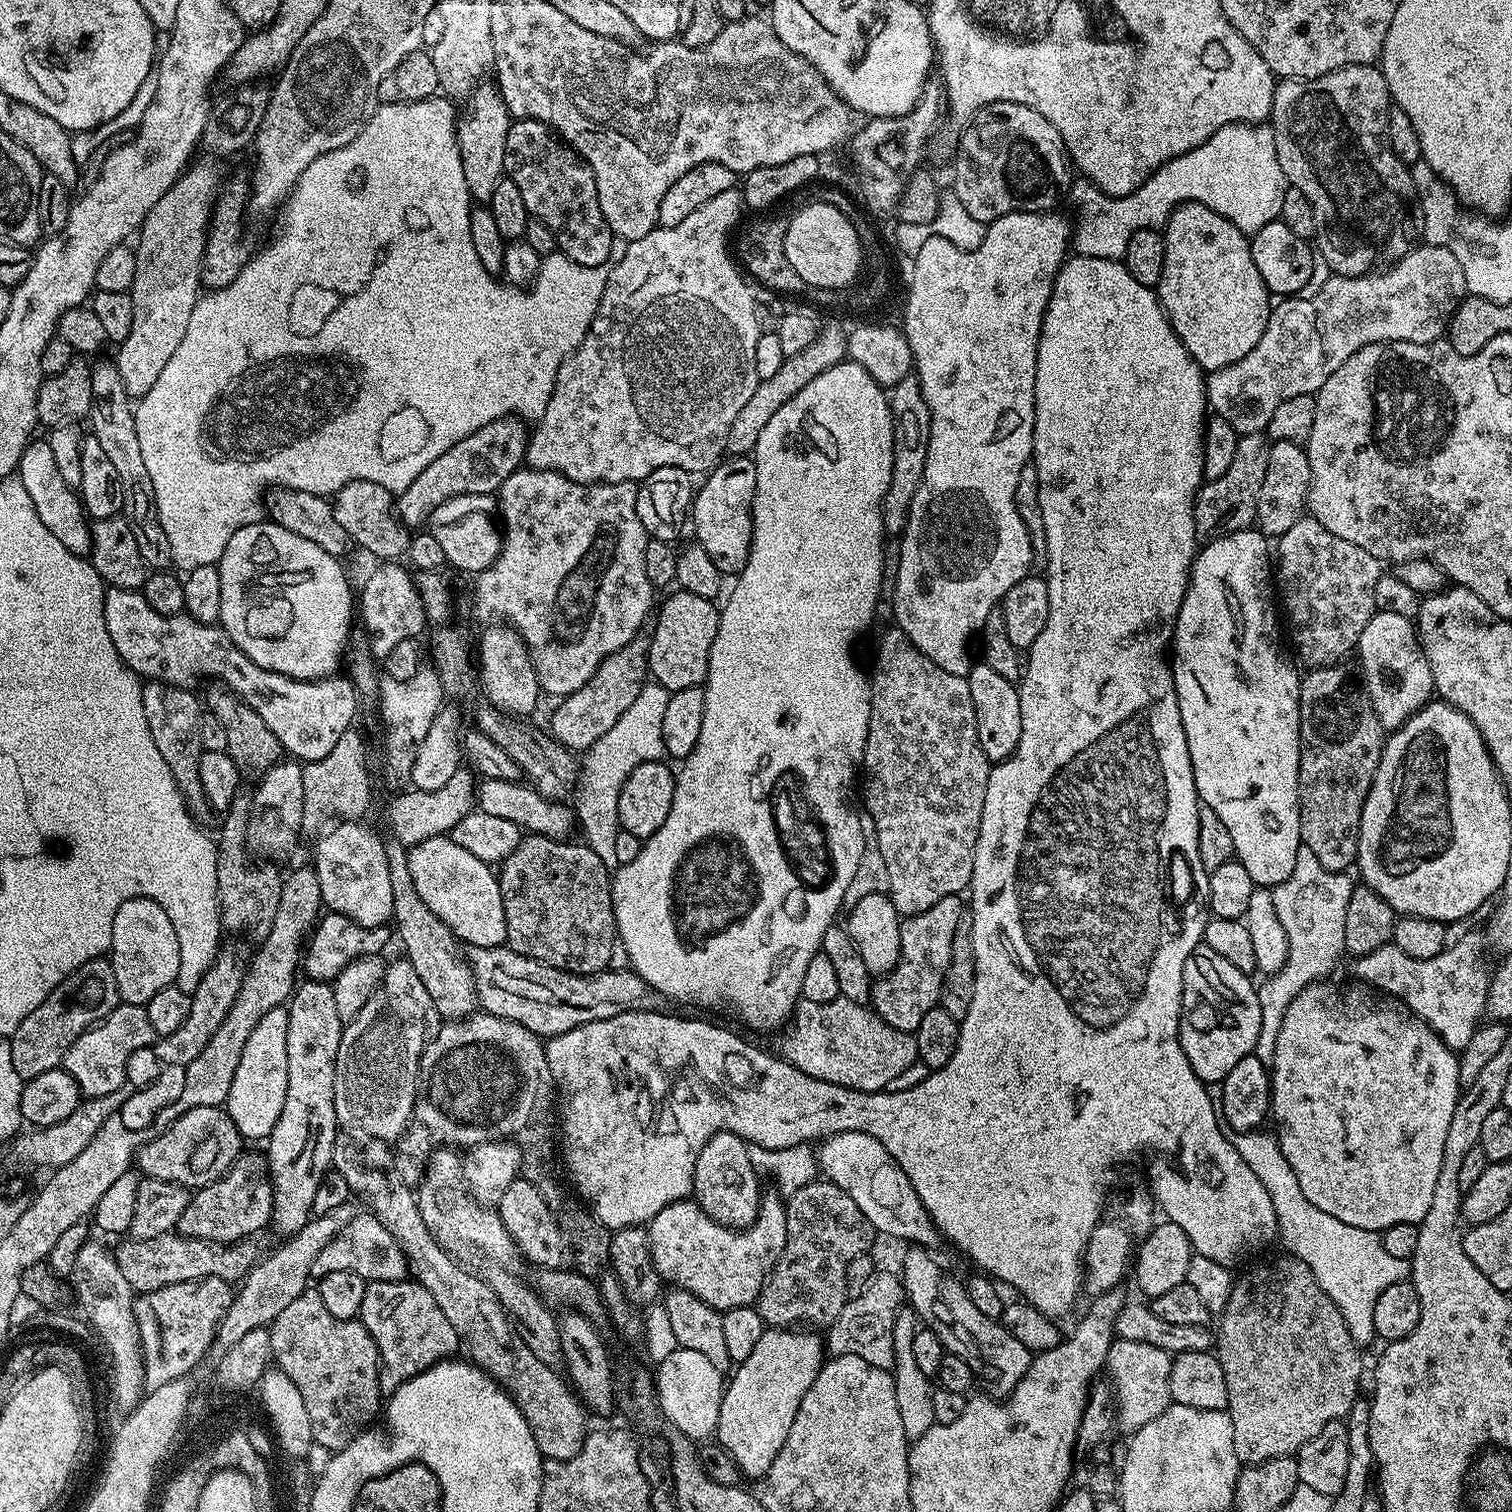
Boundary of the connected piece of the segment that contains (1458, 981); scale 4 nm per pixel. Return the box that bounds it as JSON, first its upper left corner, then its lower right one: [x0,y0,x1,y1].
[1355,930,1490,1050]

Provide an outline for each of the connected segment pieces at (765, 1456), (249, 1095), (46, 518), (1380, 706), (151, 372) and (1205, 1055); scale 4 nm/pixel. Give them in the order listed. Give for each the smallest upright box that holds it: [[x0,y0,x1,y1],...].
[[714,1327,826,1480],[226,1006,288,1141],[15,438,92,557],[1358,610,1434,730],[114,164,222,398],[1180,958,1262,1085]]

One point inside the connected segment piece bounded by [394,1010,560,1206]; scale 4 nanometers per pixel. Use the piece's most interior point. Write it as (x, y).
(483, 1078)

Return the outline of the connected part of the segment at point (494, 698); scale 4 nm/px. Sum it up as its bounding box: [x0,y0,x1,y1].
[478,626,542,718]

